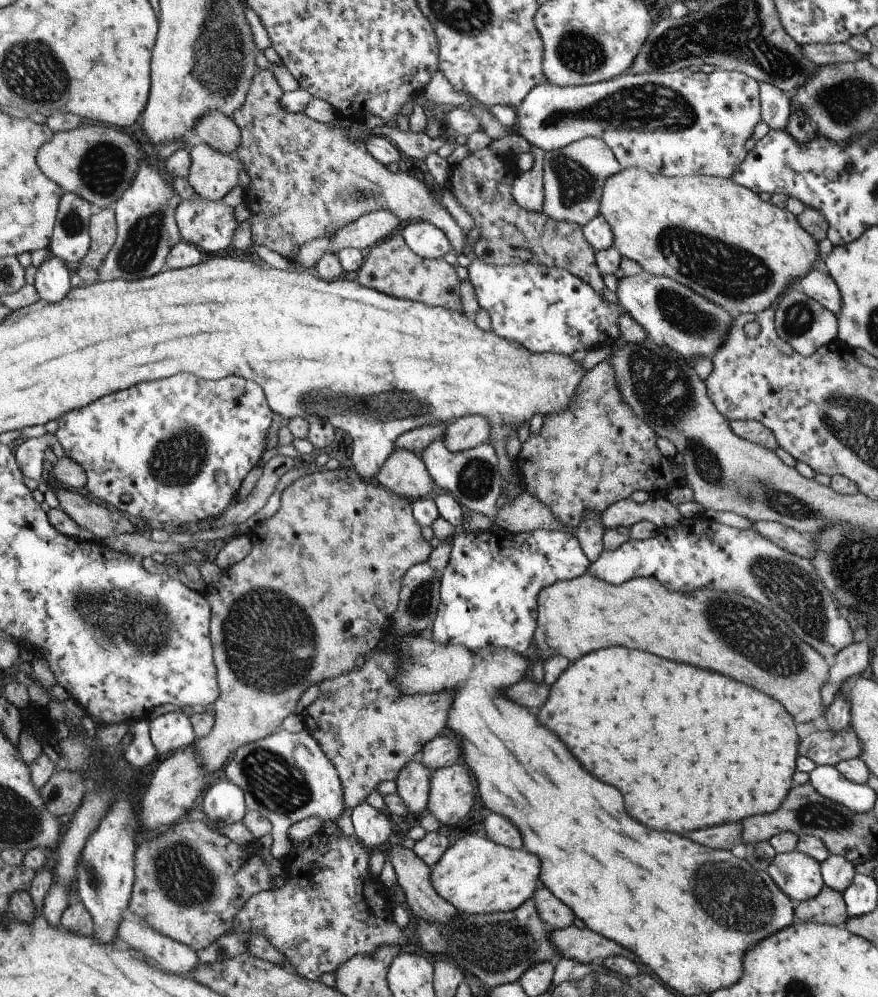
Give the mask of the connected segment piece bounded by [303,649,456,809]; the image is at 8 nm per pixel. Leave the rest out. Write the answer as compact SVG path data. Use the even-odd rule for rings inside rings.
M374 650L364 656L366 662L359 670L341 674L322 681L318 689L326 696L315 699L303 712L307 730L320 743L324 754L335 762L343 783L343 798L348 808L354 808L377 788L382 781L395 781L403 768L418 755L423 746L430 743L447 726L447 718L454 706L455 691L439 693L404 695L399 690L395 678L402 673L403 659L398 652Z

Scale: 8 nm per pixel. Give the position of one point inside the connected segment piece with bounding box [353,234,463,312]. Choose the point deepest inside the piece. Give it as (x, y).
(392, 267)

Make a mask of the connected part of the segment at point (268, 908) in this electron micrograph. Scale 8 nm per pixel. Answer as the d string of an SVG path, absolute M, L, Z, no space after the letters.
M314 833L312 836L306 838L306 840L295 841L291 840L291 848L287 855L283 859L284 874L279 879L279 884L276 884L276 888L268 889L262 893L255 894L254 897L249 898L246 905L242 910L238 912L236 916L235 928L231 930L231 933L226 933L220 936L219 940L208 945L206 949L202 949L197 952L199 962L202 965L211 965L214 963L221 963L228 959L234 958L239 954L248 952L250 946L249 935L262 935L264 938L270 940L270 942L284 955L287 959L284 966L298 973L302 978L307 978L312 981L319 981L322 974L326 972L336 972L340 965L351 960L356 955L371 955L374 954L380 947L386 945L396 945L400 947L406 944L406 938L408 934L404 934L404 930L400 928L400 922L396 922L396 914L392 913L393 908L396 906L392 902L392 898L389 897L388 888L386 888L380 881L380 878L372 876L372 849L364 846L363 842L356 836L349 837L344 833L339 834L327 834L327 833Z

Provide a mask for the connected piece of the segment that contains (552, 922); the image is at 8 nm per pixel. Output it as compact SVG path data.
M542 882L533 894L536 911L539 912L542 920L547 924L550 930L566 929L573 925L574 912L570 910L559 898L556 898L548 887L542 888Z

